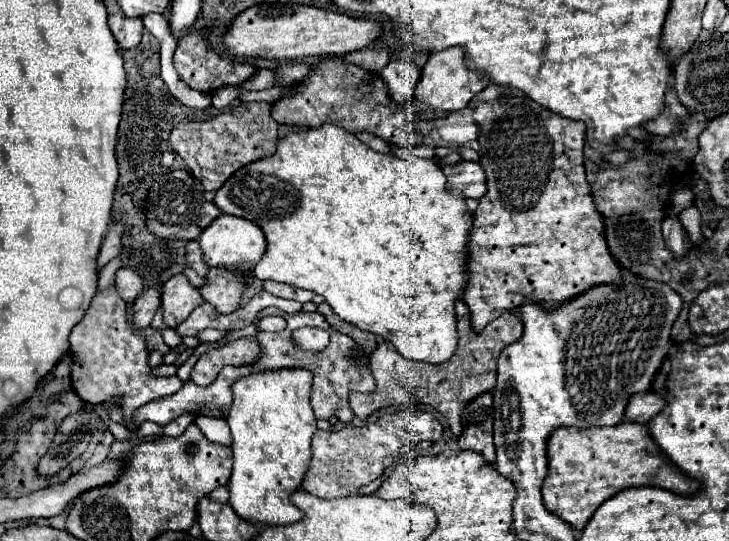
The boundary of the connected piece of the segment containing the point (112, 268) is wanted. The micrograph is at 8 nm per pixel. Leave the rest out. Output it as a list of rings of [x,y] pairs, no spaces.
[[[112,259],[112,261],[100,271],[100,275],[98,275],[98,291],[106,291],[108,287],[114,285],[114,275],[116,275],[116,271],[118,271],[120,267],[122,267],[120,259]]]

